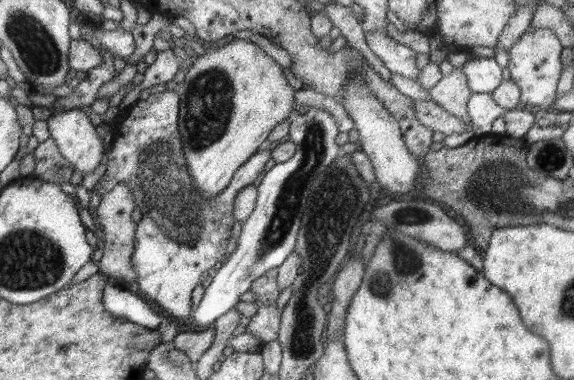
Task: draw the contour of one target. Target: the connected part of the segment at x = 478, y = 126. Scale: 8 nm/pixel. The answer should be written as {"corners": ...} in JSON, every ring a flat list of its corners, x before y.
{"corners":[[476,94,466,112,471,118,470,128,475,132,475,136,480,136,490,134,492,122,507,111,501,108,490,94]]}

